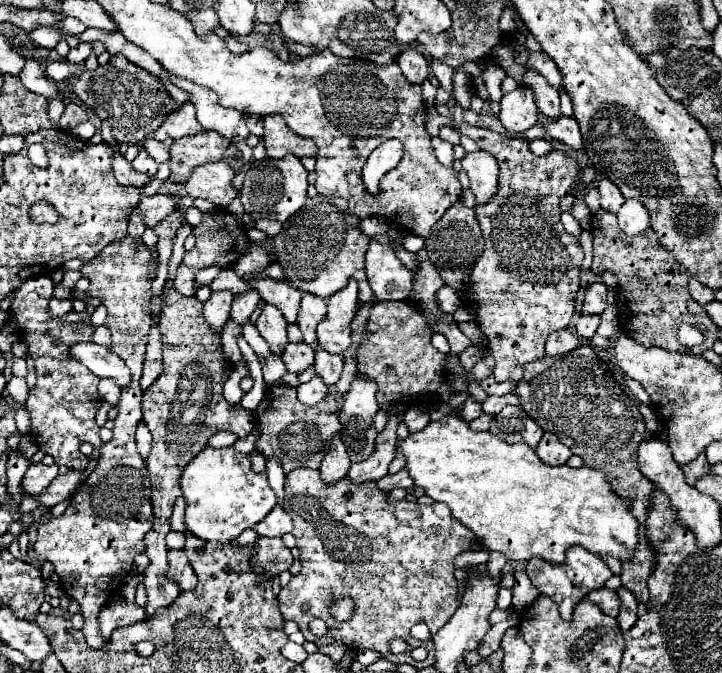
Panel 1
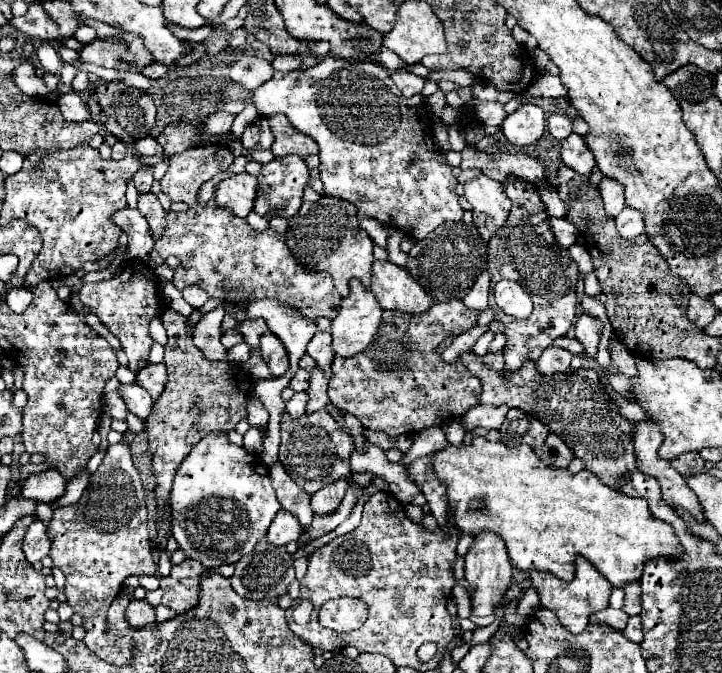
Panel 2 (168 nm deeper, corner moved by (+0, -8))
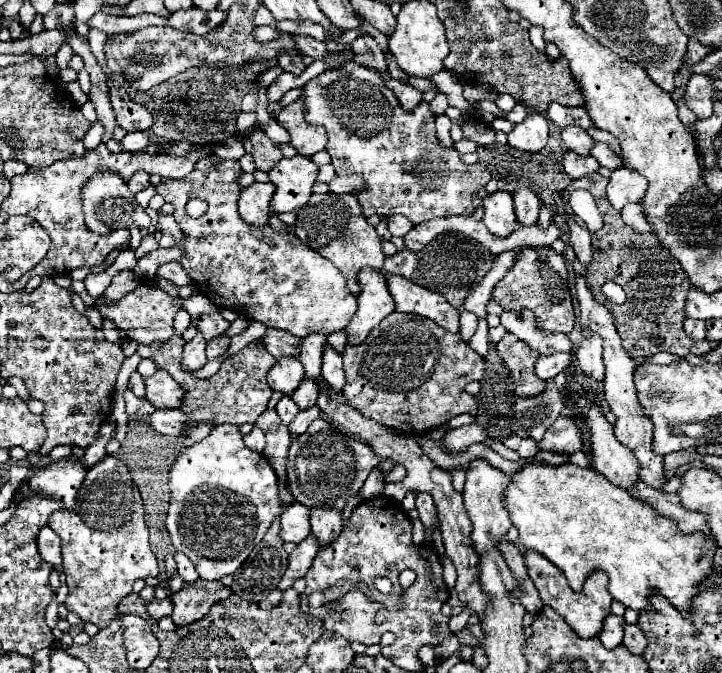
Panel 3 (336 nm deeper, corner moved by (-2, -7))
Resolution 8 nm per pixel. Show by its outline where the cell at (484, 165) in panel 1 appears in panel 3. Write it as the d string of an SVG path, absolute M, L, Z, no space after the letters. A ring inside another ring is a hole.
M496 191L484 197L484 225L496 237L508 237L518 229L514 201L506 191Z

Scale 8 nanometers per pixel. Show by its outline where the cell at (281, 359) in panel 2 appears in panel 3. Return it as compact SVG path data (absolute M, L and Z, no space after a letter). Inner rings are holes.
M294 357L278 359L274 367L268 371L268 385L284 395L292 395L292 391L296 391L302 379L304 379L304 367Z

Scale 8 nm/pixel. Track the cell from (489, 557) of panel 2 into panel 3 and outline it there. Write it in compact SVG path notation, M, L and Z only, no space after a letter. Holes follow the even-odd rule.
M474 459L466 471L466 485L462 489L462 495L464 495L464 505L468 511L468 517L474 525L472 541L474 541L474 549L478 555L496 547L500 537L506 535L512 525L510 517L508 517L508 509L504 507L504 487L508 487L508 483L510 483L510 477L504 475L500 469L492 467L484 459Z

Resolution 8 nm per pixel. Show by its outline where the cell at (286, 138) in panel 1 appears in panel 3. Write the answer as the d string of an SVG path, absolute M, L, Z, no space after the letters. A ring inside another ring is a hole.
M294 101L292 105L284 107L276 121L290 133L290 145L304 157L310 157L322 149L326 149L326 141L328 135L324 131L324 127L320 125L312 125L304 119L304 103Z

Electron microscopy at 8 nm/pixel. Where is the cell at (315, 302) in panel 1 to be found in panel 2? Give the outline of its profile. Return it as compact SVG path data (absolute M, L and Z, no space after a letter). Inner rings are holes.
M316 332L314 338L312 338L310 344L308 344L308 354L316 360L316 364L324 370L324 374L326 374L328 378L332 376L330 364L332 364L332 360L334 360L334 352L332 352L332 348L330 348L330 342L332 342L332 338L330 338L328 332Z

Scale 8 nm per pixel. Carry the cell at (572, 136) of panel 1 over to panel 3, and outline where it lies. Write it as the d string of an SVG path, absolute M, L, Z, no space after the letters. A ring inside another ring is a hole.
M572 151L564 153L564 171L572 179L596 173L598 169L600 169L600 165L598 165L598 161L594 157L580 157L580 155L572 153Z

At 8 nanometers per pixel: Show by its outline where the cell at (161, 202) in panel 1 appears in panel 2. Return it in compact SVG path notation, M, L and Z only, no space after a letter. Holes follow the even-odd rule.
M124 208L112 216L114 224L128 234L128 258L142 260L154 246L150 226L138 210Z

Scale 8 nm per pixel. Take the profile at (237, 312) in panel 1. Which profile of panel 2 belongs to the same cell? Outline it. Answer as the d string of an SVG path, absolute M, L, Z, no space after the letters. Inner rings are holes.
M258 318L258 320L244 320L244 322L240 324L240 332L242 332L242 336L244 336L244 342L246 342L250 348L258 348L260 336L262 336L266 330L268 330L268 326L266 326L266 322L264 322L262 318Z

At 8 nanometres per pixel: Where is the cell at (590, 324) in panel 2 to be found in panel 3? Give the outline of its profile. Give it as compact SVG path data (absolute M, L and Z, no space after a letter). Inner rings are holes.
M592 337L592 339L584 339L580 349L576 351L576 365L578 369L594 379L594 381L602 381L604 379L604 363L602 363L602 341L600 337Z

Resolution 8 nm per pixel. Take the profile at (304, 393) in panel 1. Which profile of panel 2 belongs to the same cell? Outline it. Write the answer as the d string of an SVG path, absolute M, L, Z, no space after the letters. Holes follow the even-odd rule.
M300 392L300 394L294 394L288 402L286 402L286 412L292 416L292 418L300 418L306 410L306 400L308 400L308 392Z

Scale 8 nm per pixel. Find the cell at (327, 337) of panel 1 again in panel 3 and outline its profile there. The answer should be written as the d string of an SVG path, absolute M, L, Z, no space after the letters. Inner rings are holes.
M366 267L358 273L358 281L362 285L362 293L356 297L358 311L354 313L352 321L346 327L350 345L362 343L368 337L370 329L376 327L386 315L390 315L396 309L384 273Z

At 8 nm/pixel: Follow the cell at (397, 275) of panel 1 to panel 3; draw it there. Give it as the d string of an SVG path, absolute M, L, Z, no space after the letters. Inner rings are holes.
M388 275L388 289L396 301L396 311L428 317L440 327L460 333L458 311L438 291L428 291L426 287L420 287L398 275Z

